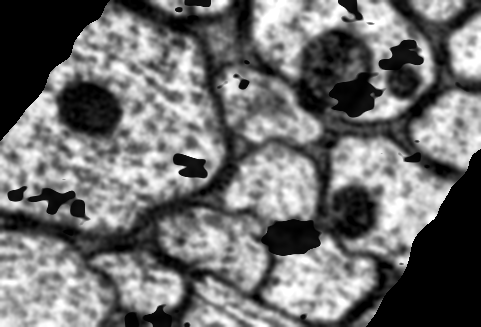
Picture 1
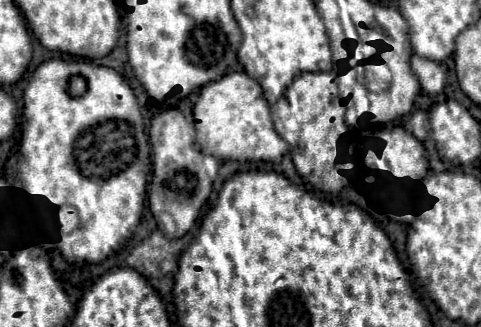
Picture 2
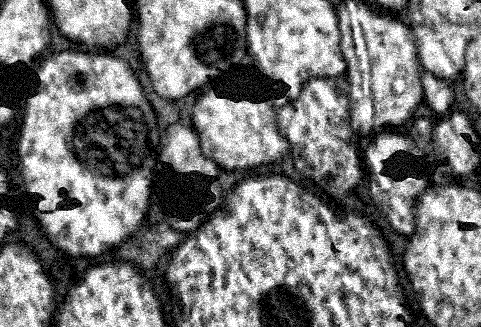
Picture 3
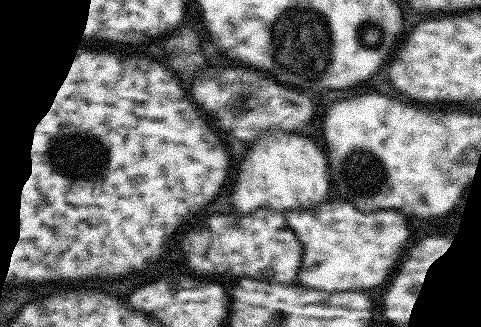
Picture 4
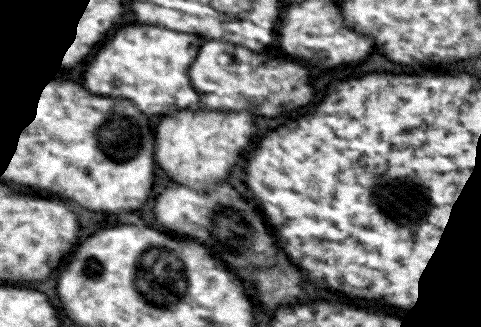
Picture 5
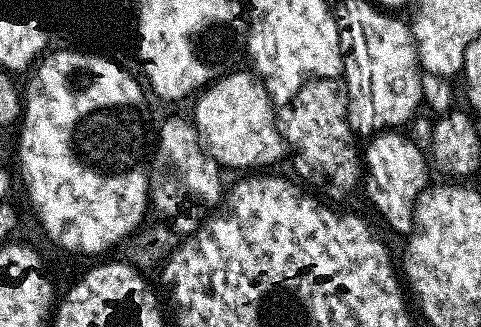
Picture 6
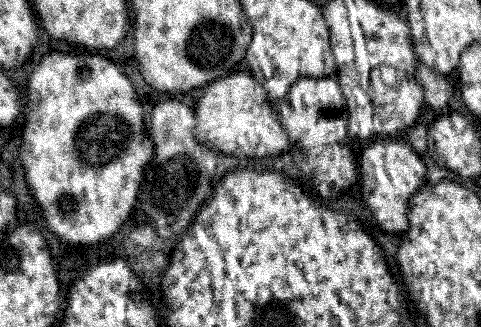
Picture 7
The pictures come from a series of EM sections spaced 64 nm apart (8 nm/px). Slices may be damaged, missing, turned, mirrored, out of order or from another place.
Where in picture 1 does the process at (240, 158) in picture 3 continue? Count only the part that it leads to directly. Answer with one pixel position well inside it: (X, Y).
(275, 182)

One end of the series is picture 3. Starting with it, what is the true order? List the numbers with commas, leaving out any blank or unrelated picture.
3, 6, 1, 4, 2, 5, 7

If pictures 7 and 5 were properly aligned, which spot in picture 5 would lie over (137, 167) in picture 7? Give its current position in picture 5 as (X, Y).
(199, 259)

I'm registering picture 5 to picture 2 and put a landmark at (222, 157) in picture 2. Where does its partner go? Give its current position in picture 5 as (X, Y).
(226, 177)

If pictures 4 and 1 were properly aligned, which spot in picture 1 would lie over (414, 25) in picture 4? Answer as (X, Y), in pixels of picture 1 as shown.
(449, 86)

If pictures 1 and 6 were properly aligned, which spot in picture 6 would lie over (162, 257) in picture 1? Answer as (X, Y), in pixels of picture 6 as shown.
(362, 174)

